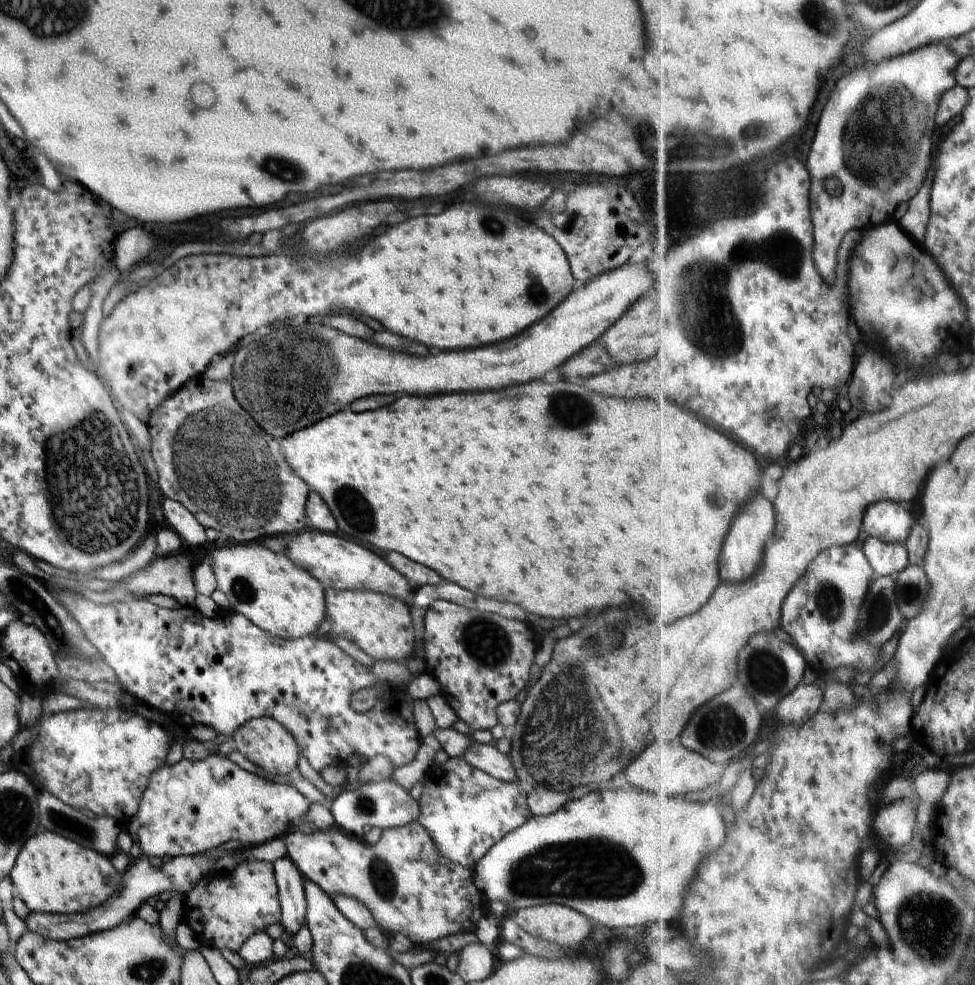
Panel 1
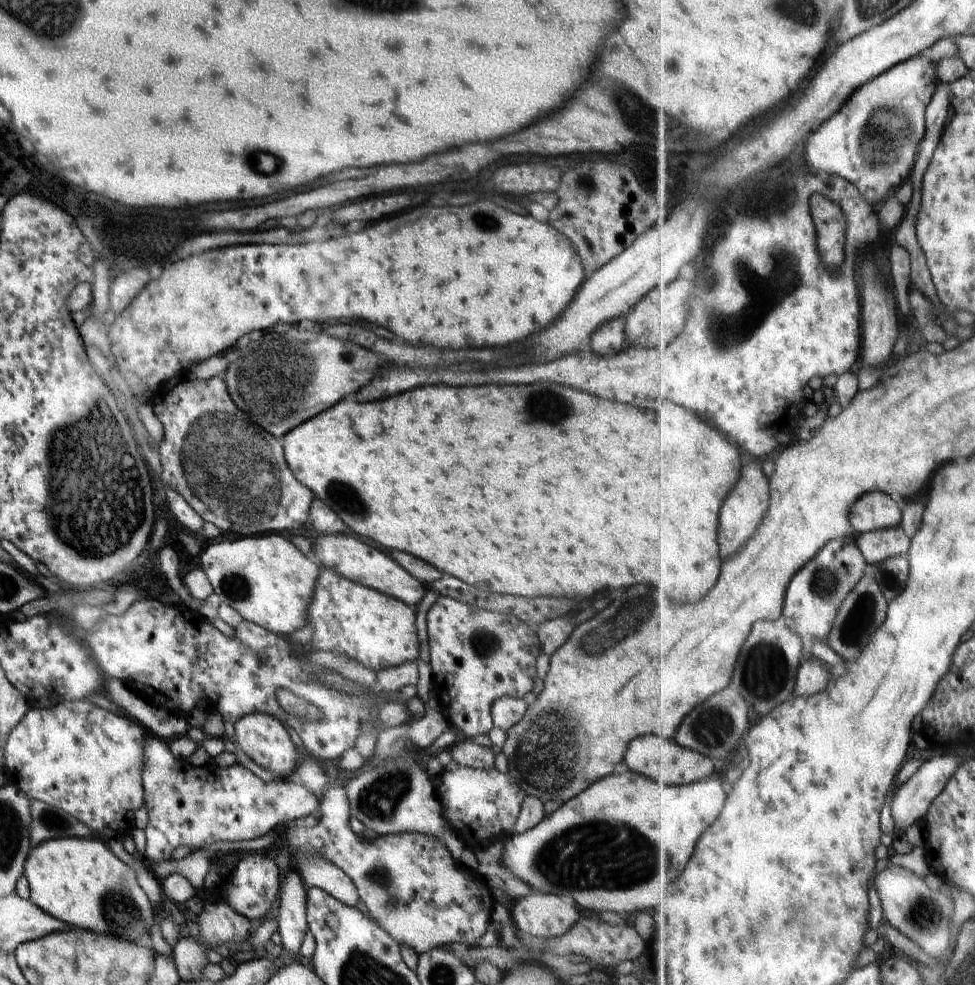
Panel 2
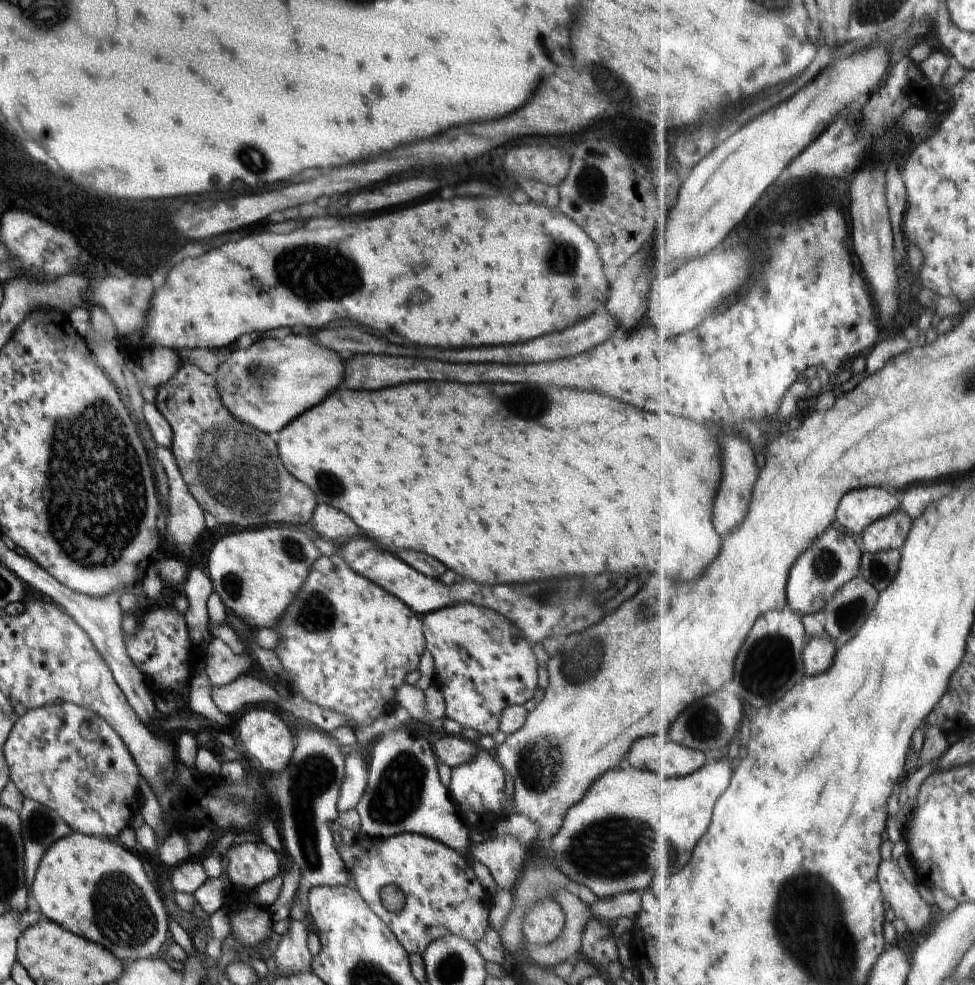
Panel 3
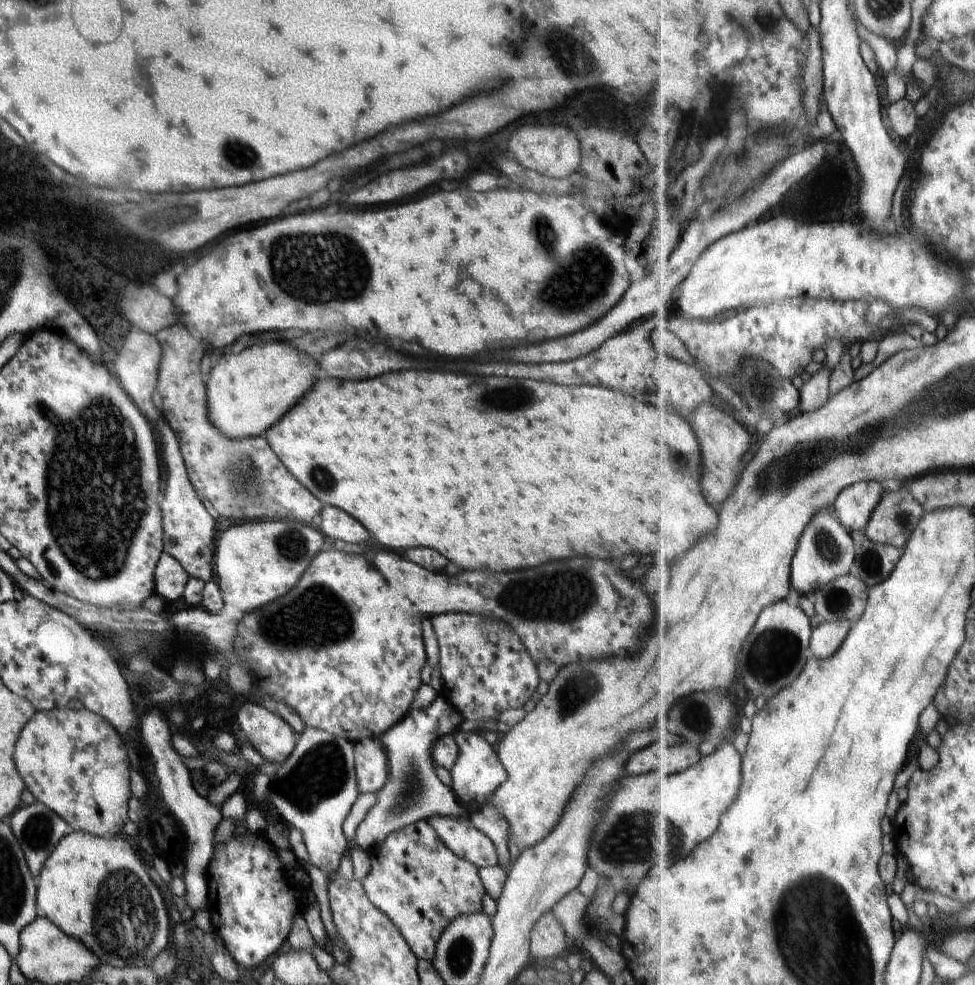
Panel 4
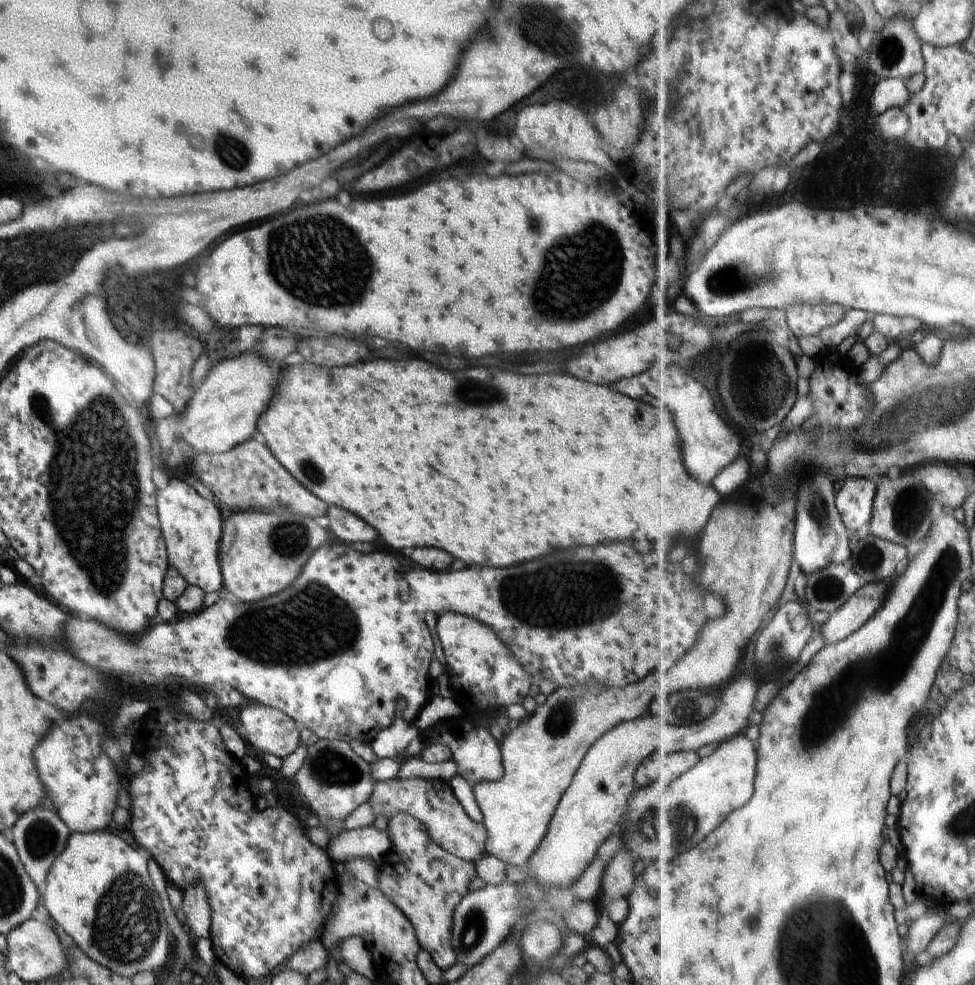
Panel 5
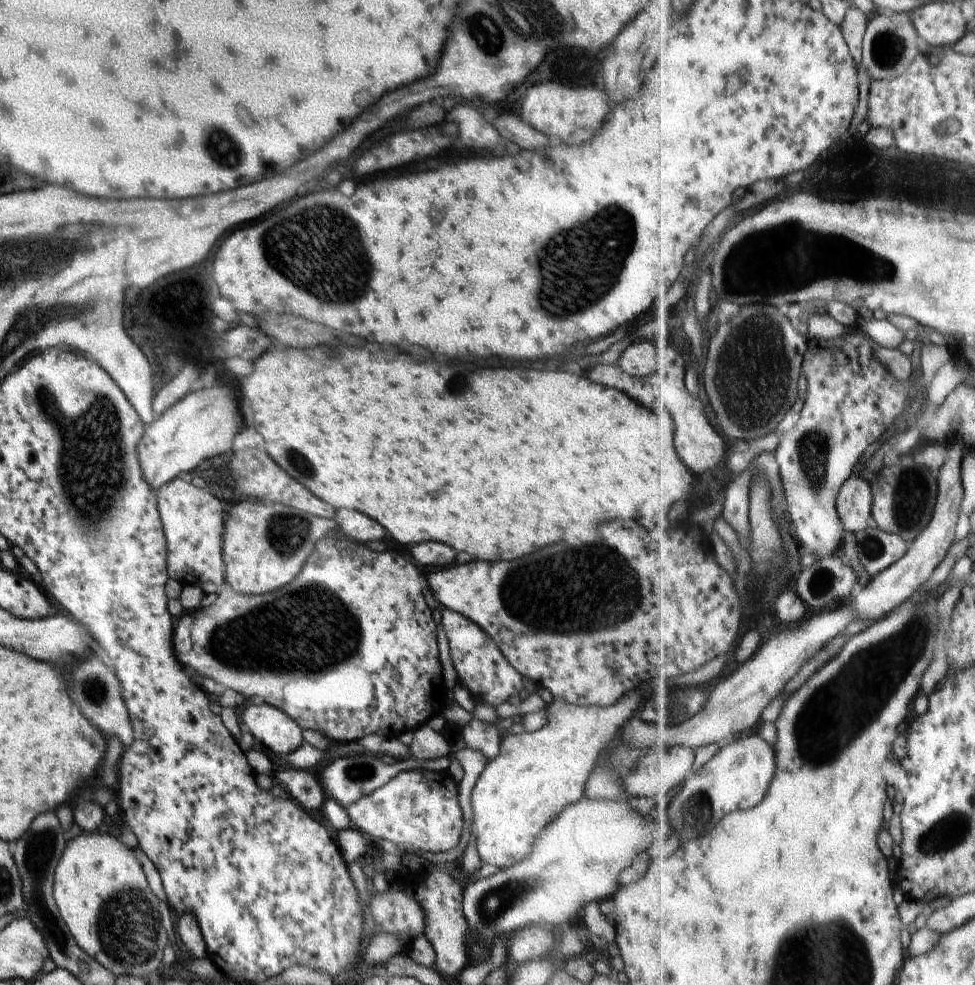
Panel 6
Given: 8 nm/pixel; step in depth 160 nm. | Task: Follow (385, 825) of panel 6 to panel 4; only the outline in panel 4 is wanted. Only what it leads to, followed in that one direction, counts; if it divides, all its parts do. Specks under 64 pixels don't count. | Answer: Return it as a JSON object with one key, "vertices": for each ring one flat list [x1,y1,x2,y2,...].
{"vertices":[[433,816,427,823,436,831,440,840,460,858,479,869,498,865,498,852,492,840,476,829,470,818]]}

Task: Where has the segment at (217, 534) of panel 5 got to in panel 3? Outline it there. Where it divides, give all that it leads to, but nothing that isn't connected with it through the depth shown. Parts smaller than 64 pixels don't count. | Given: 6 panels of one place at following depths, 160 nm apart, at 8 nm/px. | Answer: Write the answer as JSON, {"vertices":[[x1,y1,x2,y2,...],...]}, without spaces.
{"vertices":[[158,446,158,448,154,450,154,456,160,460,160,464,162,464,162,468,166,471,169,480,168,509,164,509,167,515,167,542,170,544,174,556,179,557,181,551,184,555,184,561,187,561,195,544,200,545,200,540,202,540,204,533,207,532,207,527,204,523,205,512,190,494,182,478,182,474,180,474,177,462,174,460,172,451]]}

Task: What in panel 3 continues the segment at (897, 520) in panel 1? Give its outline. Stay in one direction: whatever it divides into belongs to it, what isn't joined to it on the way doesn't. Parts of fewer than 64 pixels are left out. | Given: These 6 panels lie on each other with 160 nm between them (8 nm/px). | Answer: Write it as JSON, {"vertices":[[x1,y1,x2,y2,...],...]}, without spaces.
{"vertices":[[862,488,846,494,837,525,861,537,870,525,902,510,901,502,886,488]]}

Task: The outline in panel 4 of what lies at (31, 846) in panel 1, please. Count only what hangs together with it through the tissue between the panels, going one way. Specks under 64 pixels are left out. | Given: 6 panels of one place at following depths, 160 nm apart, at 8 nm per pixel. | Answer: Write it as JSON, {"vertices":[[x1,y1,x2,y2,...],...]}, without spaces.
{"vertices":[[74,831,64,835,46,859,35,880,36,904,60,930,79,940,103,963,117,969,150,966,170,944,168,912,164,896,160,896,154,882,148,878,142,860,122,835,96,836]]}

